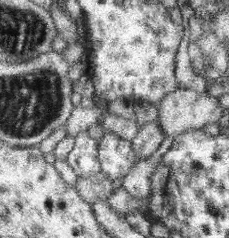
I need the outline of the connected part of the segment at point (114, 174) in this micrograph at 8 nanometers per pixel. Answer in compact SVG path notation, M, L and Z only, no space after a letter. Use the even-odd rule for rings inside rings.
M103 131L98 147L102 171L111 180L124 179L131 172L131 169L143 159L138 157L135 152L132 140L125 140L113 131Z

